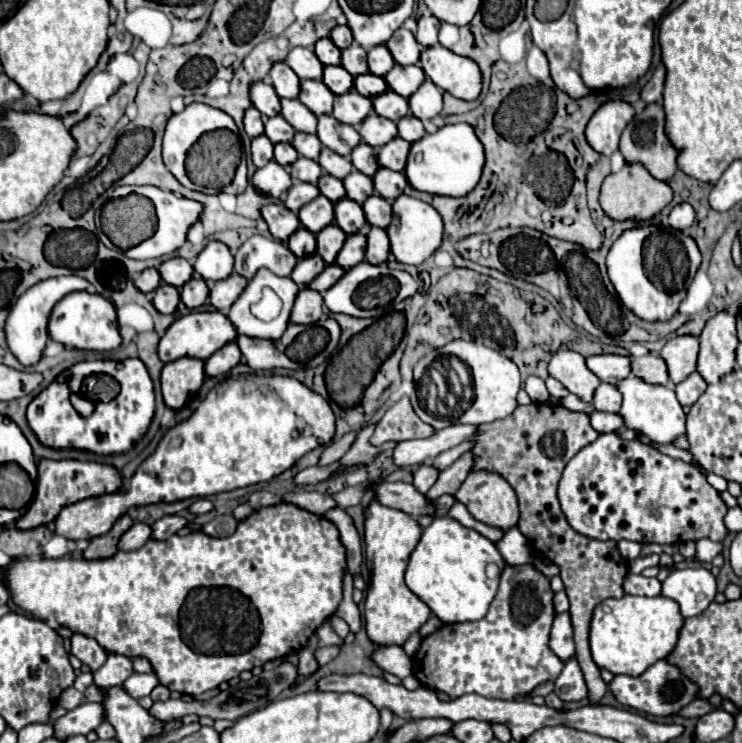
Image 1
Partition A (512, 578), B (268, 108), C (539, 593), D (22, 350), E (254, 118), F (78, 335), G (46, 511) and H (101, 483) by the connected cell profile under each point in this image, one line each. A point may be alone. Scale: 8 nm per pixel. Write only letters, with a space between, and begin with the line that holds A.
A C
B
D
E
F
G H

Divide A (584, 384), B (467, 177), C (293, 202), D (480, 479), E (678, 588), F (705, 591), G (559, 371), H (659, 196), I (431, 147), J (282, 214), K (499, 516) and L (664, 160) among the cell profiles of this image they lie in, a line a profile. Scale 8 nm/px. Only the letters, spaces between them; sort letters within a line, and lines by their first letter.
A G
B I
C
D K
E F
H
J
L

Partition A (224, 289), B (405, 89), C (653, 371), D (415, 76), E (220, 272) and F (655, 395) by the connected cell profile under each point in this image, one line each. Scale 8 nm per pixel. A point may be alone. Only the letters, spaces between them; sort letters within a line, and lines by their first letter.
A
B D
C
E
F

